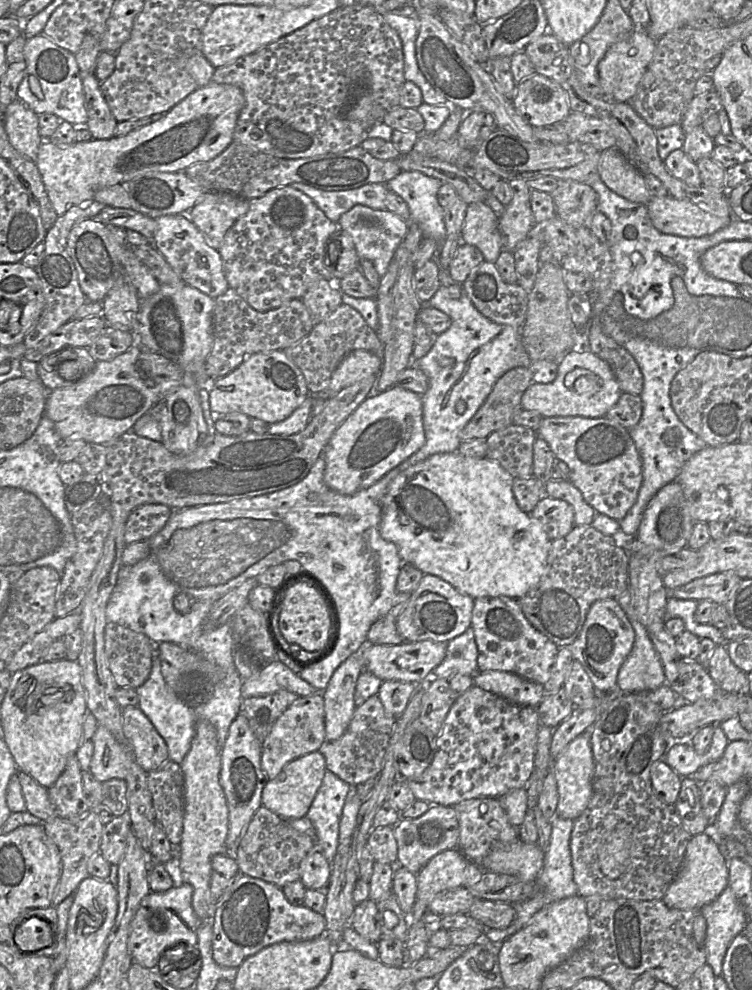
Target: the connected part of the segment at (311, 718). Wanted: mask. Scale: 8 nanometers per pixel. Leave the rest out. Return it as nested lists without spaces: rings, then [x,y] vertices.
[[[321,693],[298,697],[276,720],[261,743],[261,768],[267,780],[274,779],[289,762],[319,751],[326,741],[324,700]]]

